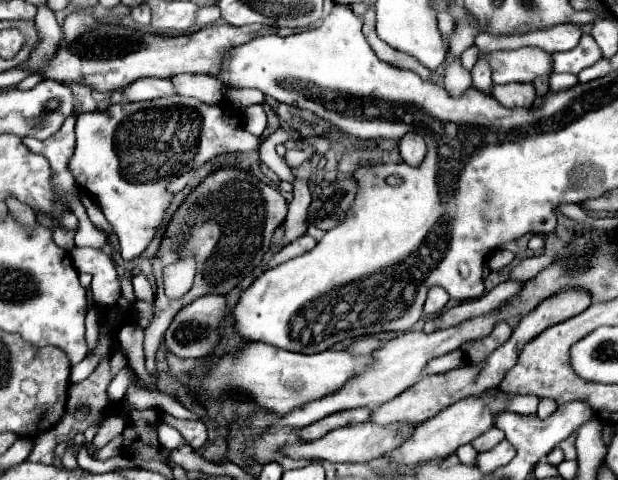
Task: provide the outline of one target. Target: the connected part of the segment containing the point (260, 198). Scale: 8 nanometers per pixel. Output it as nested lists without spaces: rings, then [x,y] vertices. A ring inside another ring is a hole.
[[[220,168],[208,174],[184,198],[166,226],[160,248],[152,258],[152,266],[154,274],[158,276],[166,264],[172,264],[184,256],[194,256],[198,264],[198,286],[192,286],[190,292],[180,300],[170,300],[164,296],[164,288],[156,288],[154,318],[150,326],[144,328],[145,365],[149,372],[158,374],[154,356],[174,314],[198,296],[228,294],[238,286],[238,276],[242,282],[248,274],[252,274],[268,252],[274,230],[284,222],[286,208],[286,200],[276,188],[240,168]]]

